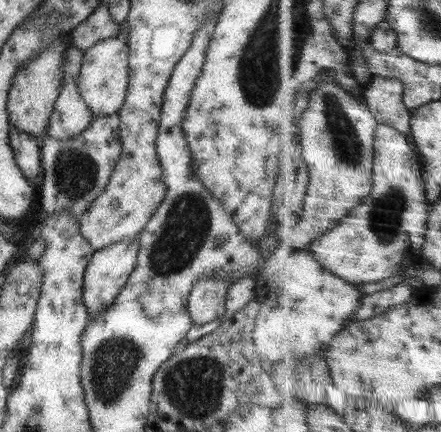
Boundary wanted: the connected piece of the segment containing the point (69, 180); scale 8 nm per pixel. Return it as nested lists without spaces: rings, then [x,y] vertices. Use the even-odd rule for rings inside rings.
[[[95,116],[78,136],[63,141],[43,136],[39,142],[43,168],[43,185],[39,190],[39,198],[45,215],[66,209],[78,218],[103,193],[119,161],[122,153],[119,116]]]

